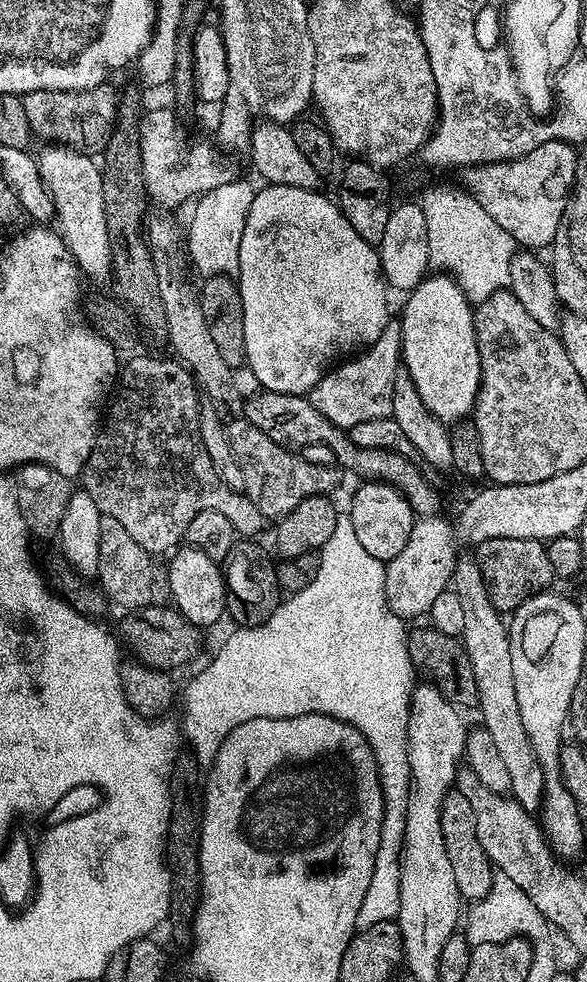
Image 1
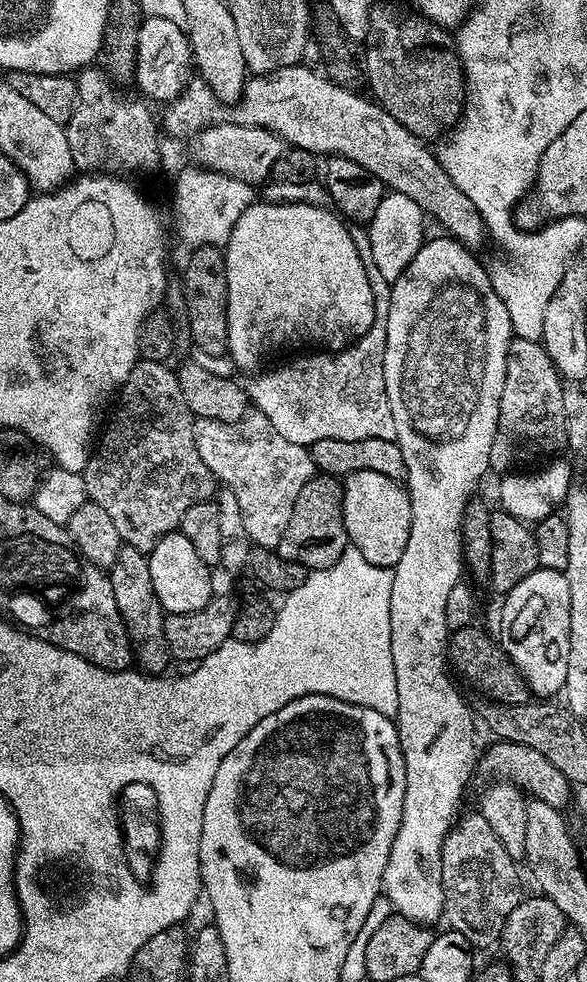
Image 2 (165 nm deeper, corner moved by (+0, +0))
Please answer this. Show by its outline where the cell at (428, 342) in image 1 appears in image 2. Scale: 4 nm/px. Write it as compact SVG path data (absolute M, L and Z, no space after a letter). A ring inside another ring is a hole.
M439 234L433 238L425 239L424 245L418 250L418 254L414 254L414 258L410 262L410 266L406 266L406 270L402 270L402 274L397 278L397 280L391 281L392 293L390 294L390 310L388 311L388 317L386 318L386 354L384 355L384 381L386 382L386 398L390 402L390 411L394 414L394 430L396 431L396 445L402 450L402 458L404 459L404 475L406 477L406 487L409 494L410 506L412 507L413 518L410 521L410 536L409 542L406 543L406 550L402 553L402 558L400 558L394 567L392 574L392 589L390 590L390 658L394 658L394 678L398 681L398 710L395 714L396 729L398 730L398 738L400 739L400 745L402 746L402 758L404 759L404 765L406 766L406 798L402 798L402 822L398 822L398 834L394 834L394 846L390 846L390 858L386 862L386 870L384 871L384 883L382 885L383 895L387 896L388 901L392 903L393 909L399 915L404 916L407 920L413 920L416 924L427 924L429 926L435 925L435 920L438 921L444 915L444 887L442 886L442 846L444 845L444 838L448 835L449 830L452 828L454 819L457 817L458 811L456 812L456 806L460 802L460 798L464 794L464 787L468 784L468 779L472 776L472 771L475 773L478 768L478 748L476 752L476 724L472 721L472 712L468 709L468 704L464 701L464 696L462 693L456 689L455 684L448 678L444 671L449 671L450 665L448 662L448 638L450 635L450 629L448 623L446 622L446 597L450 595L450 590L454 590L454 586L461 583L462 573L465 571L466 563L464 561L464 539L462 538L462 524L464 522L464 511L468 505L468 501L473 499L476 487L480 484L480 479L484 475L489 475L490 469L488 463L490 462L490 446L494 442L496 437L496 427L498 426L498 418L500 417L500 399L502 398L502 386L506 382L506 358L508 357L508 346L512 343L514 339L514 333L512 330L512 323L510 322L510 314L506 314L506 306L502 302L502 298L498 298L498 294L494 290L492 285L492 277L490 275L489 269L487 267L483 268L478 261L475 260L473 253L469 249L465 248L464 245L460 244L457 240L453 240L451 236L447 234Z

